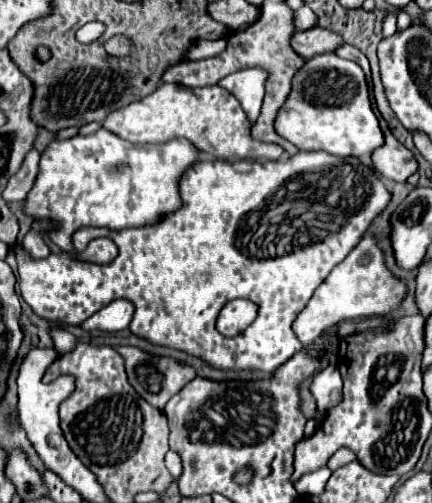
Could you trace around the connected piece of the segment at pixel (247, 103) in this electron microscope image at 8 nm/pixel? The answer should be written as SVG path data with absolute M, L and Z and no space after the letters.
M247 68L219 80L219 86L229 90L241 102L241 108L245 110L251 124L255 124L255 120L259 118L263 94L265 94L263 90L265 78L267 72L263 72L261 68Z

